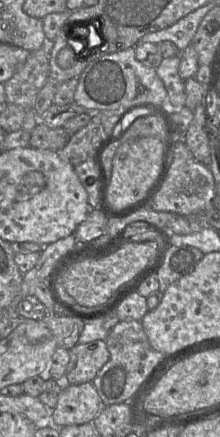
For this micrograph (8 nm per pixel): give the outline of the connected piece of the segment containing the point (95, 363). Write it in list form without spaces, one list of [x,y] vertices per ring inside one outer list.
[[[95,340],[76,344],[69,349],[64,384],[78,385],[92,382],[99,370],[109,360],[109,351],[105,340]]]

